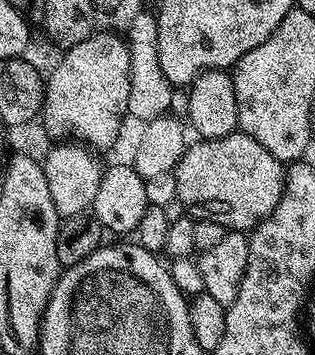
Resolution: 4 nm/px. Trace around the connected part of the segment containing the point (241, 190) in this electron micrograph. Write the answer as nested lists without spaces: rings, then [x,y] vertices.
[[[236,132],[224,138],[195,140],[173,171],[175,194],[196,219],[208,218],[231,232],[250,232],[277,208],[287,185],[284,163],[261,148],[253,136]]]

